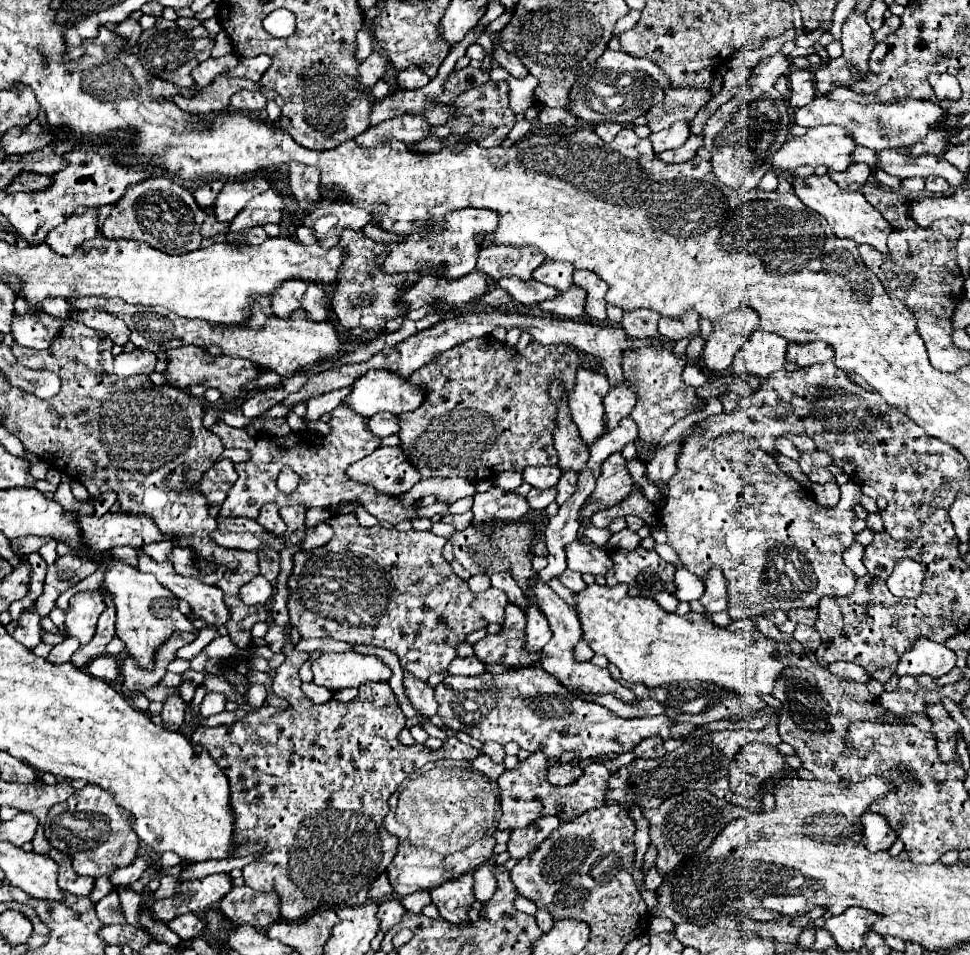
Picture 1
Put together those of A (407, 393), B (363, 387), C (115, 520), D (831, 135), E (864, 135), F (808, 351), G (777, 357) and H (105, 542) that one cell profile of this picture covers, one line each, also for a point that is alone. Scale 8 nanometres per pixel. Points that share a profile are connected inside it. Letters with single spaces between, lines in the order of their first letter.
A B
C H
D
E
F
G

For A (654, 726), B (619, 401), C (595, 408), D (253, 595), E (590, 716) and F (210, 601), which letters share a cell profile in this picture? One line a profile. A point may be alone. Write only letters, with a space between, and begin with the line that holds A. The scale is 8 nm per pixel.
A E
B
C
D
F

